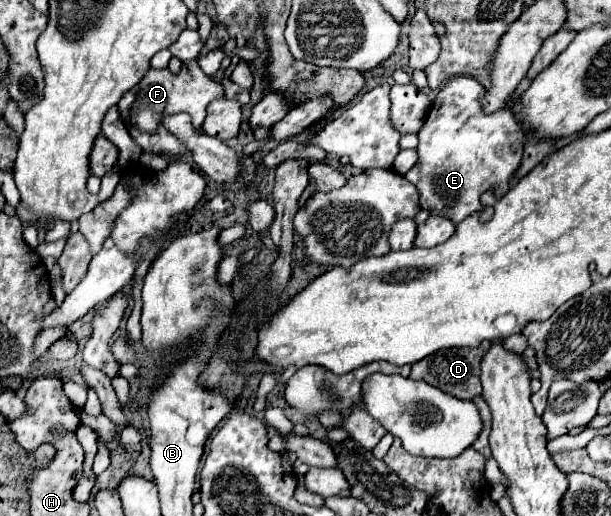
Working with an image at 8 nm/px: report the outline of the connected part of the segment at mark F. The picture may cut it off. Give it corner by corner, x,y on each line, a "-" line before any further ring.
185,61
179,75
173,75
167,69
147,71
147,75
119,99
117,107
119,107
119,113
125,121
129,135
133,137
133,141
139,147
143,147
143,151
167,155
169,159
177,159
185,153
185,145
181,145
181,141
177,141
157,121
161,121
161,117
165,117
165,115
173,115
173,113
183,111
183,113
189,113
193,117
193,125
197,125
197,129
201,129
209,101
219,99
219,97
223,97
223,87
217,81
213,81
211,77
207,77
199,69
197,61

